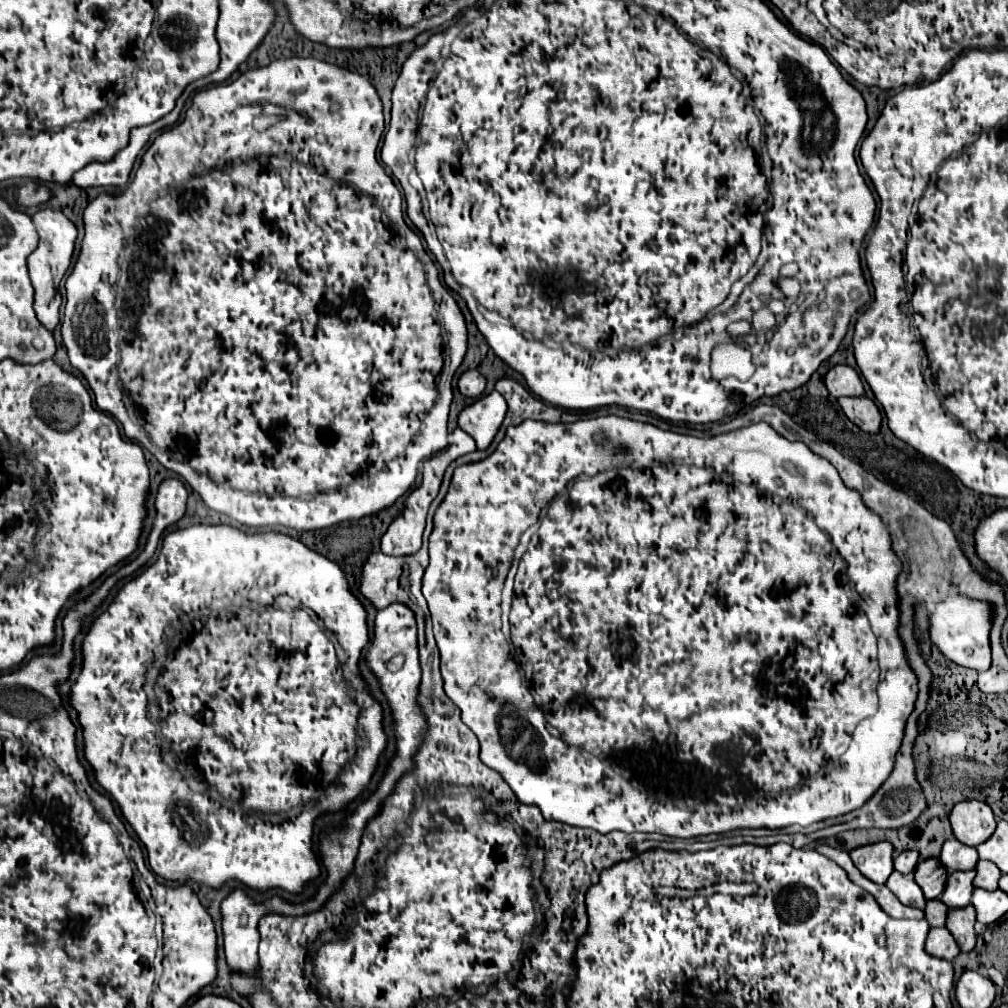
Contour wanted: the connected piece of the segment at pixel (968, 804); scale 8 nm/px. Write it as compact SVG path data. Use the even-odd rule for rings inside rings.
M965 800L955 804L949 820L957 840L967 846L979 846L997 828L993 810L979 800Z

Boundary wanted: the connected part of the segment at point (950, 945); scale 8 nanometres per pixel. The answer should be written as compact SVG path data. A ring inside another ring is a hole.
M943 926L943 928L931 928L929 930L929 936L927 936L927 942L925 942L925 948L933 954L933 956L939 956L939 958L949 958L949 960L955 960L959 956L959 946L953 938L953 934Z

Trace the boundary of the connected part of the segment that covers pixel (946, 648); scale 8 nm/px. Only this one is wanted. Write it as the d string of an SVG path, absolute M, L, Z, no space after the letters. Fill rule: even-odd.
M947 596L945 602L935 604L931 610L931 640L933 644L955 664L973 668L977 672L991 666L991 648L989 648L989 630L991 630L993 610L987 602L977 602L971 598Z

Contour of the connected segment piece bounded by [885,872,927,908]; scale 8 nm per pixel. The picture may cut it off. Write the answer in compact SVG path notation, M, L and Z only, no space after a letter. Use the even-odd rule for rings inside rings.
M893 872L889 876L889 880L885 882L889 886L889 890L893 890L893 894L897 894L897 898L901 902L905 902L907 906L917 906L917 908L925 908L927 900L919 888L919 884L915 882L913 876L905 876L899 872Z

